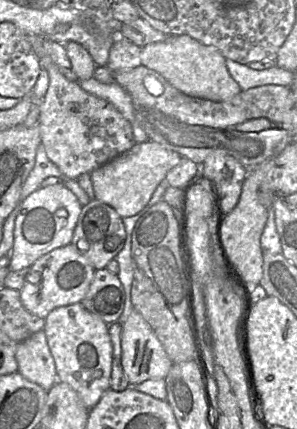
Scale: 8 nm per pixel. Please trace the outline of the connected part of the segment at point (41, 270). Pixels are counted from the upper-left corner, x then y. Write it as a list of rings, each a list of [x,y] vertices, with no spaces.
[[[70,244],[39,257],[30,267],[20,289],[24,308],[43,319],[55,308],[81,302],[93,280],[95,269]]]

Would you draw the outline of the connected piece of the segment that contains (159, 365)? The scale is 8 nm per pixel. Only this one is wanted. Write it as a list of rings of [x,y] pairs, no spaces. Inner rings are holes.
[[[134,309],[122,324],[121,362],[129,386],[140,384],[148,379],[165,379],[174,364],[151,326]]]

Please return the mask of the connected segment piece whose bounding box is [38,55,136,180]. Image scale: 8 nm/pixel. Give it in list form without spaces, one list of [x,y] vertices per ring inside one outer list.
[[[49,55],[41,56],[40,65],[49,74],[48,90],[44,98],[39,101],[38,127],[41,144],[44,146],[48,158],[59,168],[64,178],[77,180],[80,175],[91,173],[127,152],[136,144],[130,122],[110,102],[87,93],[81,88],[79,82],[65,78]]]

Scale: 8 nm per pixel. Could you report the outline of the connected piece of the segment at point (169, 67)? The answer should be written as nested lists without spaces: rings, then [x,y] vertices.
[[[188,35],[168,36],[164,41],[154,42],[141,49],[141,65],[156,71],[174,88],[191,96],[215,102],[226,101],[236,96],[242,89],[230,76],[226,67],[226,58],[213,46],[206,46]]]

